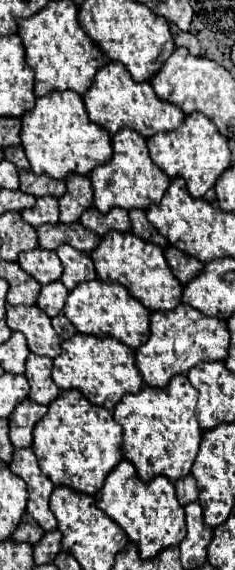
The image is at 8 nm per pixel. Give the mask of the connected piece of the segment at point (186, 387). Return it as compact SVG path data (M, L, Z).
M176 375L164 391L142 387L138 393L120 399L114 409L114 419L124 429L122 453L124 459L136 467L140 479L148 481L164 475L176 481L190 473L202 439L202 431L198 431L198 421L194 417L196 401L198 391L190 385L186 375Z

